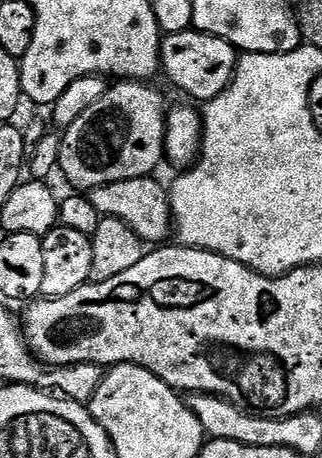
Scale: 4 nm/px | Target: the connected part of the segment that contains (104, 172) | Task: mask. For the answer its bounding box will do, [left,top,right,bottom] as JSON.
[57,82,164,189]

